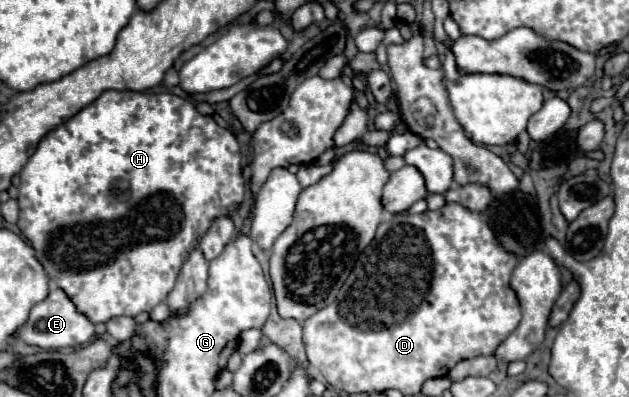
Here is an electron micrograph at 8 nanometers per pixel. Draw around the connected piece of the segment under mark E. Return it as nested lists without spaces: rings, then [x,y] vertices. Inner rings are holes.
[[[52,288],[50,296],[42,304],[36,304],[30,310],[26,328],[22,328],[22,332],[18,332],[18,338],[24,340],[26,344],[32,344],[32,346],[38,346],[44,350],[66,348],[66,346],[70,346],[70,348],[86,346],[94,338],[94,324],[90,322],[90,318],[86,314],[76,310],[72,300],[60,288]]]

